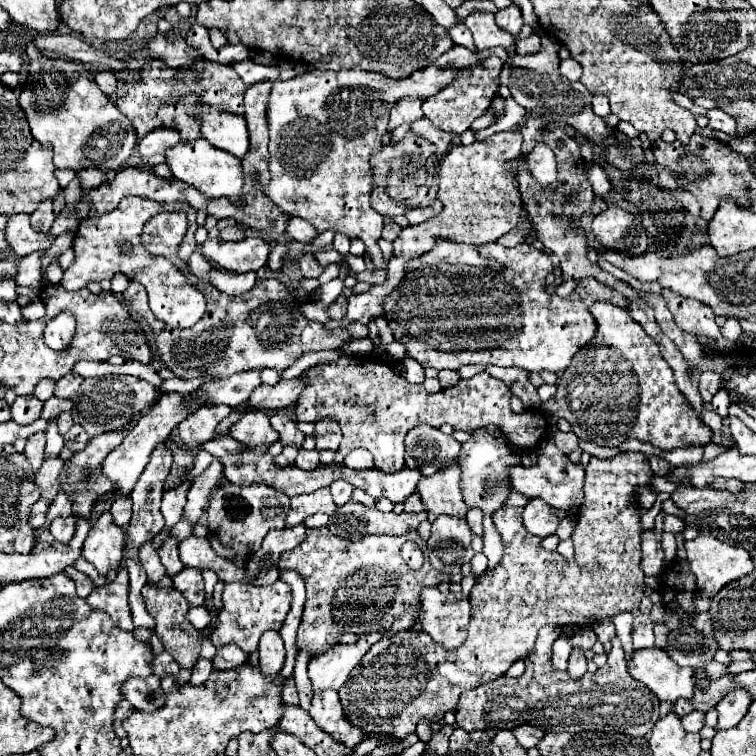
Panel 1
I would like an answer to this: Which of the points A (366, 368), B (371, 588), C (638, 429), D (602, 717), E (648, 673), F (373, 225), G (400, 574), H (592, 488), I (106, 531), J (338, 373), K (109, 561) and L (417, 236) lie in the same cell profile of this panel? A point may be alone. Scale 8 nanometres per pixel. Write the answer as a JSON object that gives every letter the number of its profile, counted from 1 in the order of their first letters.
{"A":1,"B":2,"C":3,"D":4,"E":5,"F":6,"G":2,"H":7,"I":8,"J":1,"K":8,"L":9}

